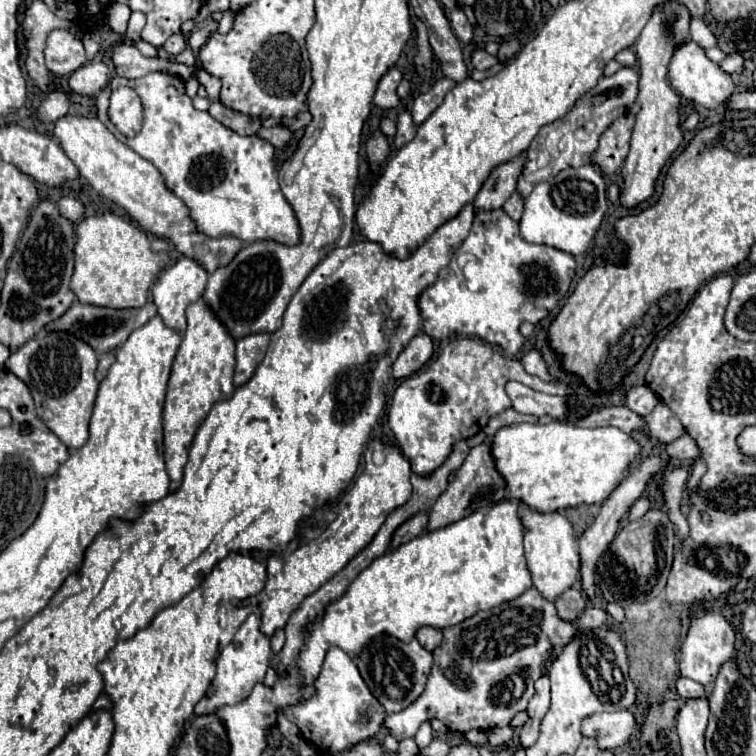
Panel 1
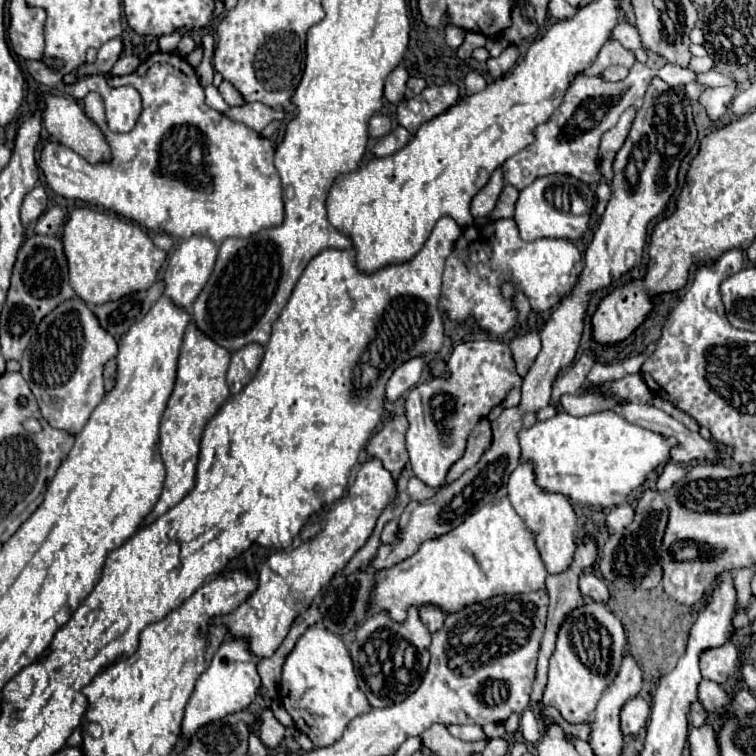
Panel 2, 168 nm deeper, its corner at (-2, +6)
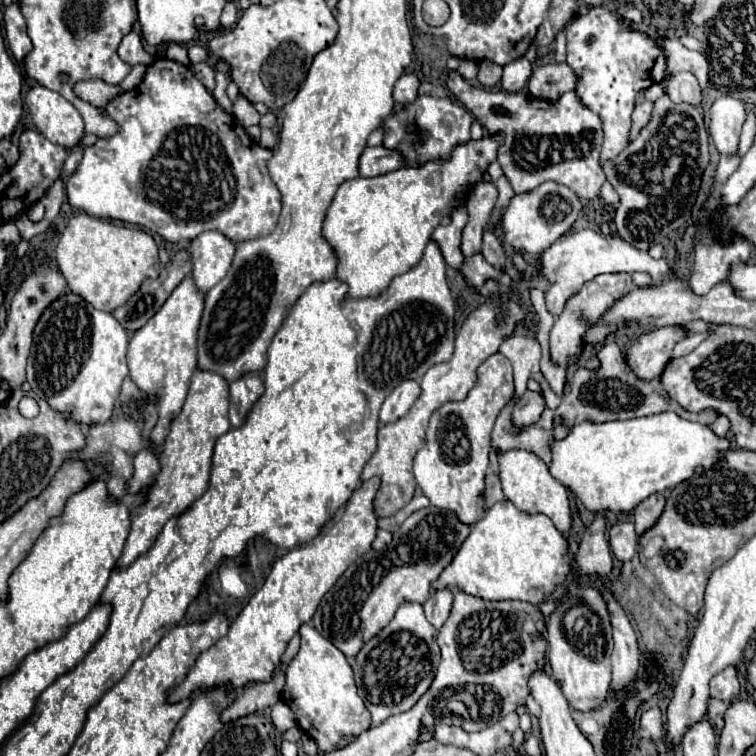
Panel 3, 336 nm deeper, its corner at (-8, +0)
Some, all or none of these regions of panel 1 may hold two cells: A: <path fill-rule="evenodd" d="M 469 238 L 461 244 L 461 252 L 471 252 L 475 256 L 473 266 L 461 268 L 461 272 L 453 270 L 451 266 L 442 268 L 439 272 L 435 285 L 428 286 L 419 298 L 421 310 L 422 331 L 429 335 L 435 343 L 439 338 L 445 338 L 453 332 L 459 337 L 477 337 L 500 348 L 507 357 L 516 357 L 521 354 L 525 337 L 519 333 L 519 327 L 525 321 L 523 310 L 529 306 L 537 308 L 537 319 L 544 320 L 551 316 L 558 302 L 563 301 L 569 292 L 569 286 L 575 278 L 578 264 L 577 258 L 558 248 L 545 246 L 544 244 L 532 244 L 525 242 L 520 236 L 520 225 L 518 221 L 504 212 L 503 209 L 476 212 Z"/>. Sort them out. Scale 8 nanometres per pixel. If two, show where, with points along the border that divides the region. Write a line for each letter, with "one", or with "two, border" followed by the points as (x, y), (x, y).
A: one

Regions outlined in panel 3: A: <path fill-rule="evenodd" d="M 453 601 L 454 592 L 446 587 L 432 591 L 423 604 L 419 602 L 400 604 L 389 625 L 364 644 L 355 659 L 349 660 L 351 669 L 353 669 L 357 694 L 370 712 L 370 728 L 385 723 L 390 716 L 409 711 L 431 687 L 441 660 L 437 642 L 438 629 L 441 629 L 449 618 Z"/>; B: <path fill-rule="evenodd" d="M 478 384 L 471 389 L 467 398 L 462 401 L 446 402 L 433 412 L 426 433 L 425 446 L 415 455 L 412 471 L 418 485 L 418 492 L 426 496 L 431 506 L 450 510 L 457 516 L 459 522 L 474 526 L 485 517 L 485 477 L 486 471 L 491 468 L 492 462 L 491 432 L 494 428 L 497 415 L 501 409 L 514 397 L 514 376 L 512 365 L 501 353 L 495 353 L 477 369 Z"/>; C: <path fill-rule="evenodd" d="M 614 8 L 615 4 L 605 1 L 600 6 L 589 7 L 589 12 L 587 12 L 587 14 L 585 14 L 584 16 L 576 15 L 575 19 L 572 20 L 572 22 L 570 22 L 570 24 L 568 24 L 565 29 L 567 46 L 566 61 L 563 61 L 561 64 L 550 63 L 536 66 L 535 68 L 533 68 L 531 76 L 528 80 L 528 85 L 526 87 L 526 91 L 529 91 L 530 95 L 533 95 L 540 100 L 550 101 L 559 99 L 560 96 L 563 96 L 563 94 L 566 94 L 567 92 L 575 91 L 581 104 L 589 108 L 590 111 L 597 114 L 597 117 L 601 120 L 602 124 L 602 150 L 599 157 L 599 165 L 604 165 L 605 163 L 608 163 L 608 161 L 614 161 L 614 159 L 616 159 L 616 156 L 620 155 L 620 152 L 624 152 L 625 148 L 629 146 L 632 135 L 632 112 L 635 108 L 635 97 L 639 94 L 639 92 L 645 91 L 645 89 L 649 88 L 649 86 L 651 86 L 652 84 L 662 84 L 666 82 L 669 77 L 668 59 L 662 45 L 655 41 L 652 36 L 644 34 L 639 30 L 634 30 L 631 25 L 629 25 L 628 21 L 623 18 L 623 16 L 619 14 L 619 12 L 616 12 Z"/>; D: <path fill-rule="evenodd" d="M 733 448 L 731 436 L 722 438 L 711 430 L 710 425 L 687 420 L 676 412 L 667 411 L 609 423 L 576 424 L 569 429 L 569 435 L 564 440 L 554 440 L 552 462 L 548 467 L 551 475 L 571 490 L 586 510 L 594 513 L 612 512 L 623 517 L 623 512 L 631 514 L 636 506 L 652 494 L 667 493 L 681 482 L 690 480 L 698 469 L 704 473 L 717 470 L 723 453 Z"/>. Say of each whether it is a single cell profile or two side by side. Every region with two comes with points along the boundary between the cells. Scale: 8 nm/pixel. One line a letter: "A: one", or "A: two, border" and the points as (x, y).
A: two, border (422, 604), (425, 617), (437, 629)
B: one
C: two, border (566, 61), (576, 75), (574, 90)
D: one

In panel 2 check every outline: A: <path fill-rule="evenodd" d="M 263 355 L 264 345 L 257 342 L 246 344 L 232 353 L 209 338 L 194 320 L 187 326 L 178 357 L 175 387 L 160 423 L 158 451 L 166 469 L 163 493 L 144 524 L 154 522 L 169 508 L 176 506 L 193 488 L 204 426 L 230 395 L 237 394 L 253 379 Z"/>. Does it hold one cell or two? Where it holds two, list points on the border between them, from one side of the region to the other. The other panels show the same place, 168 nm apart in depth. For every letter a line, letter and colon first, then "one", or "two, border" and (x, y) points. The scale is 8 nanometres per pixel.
A: two, border (232, 353), (225, 374), (225, 381), (230, 394)

